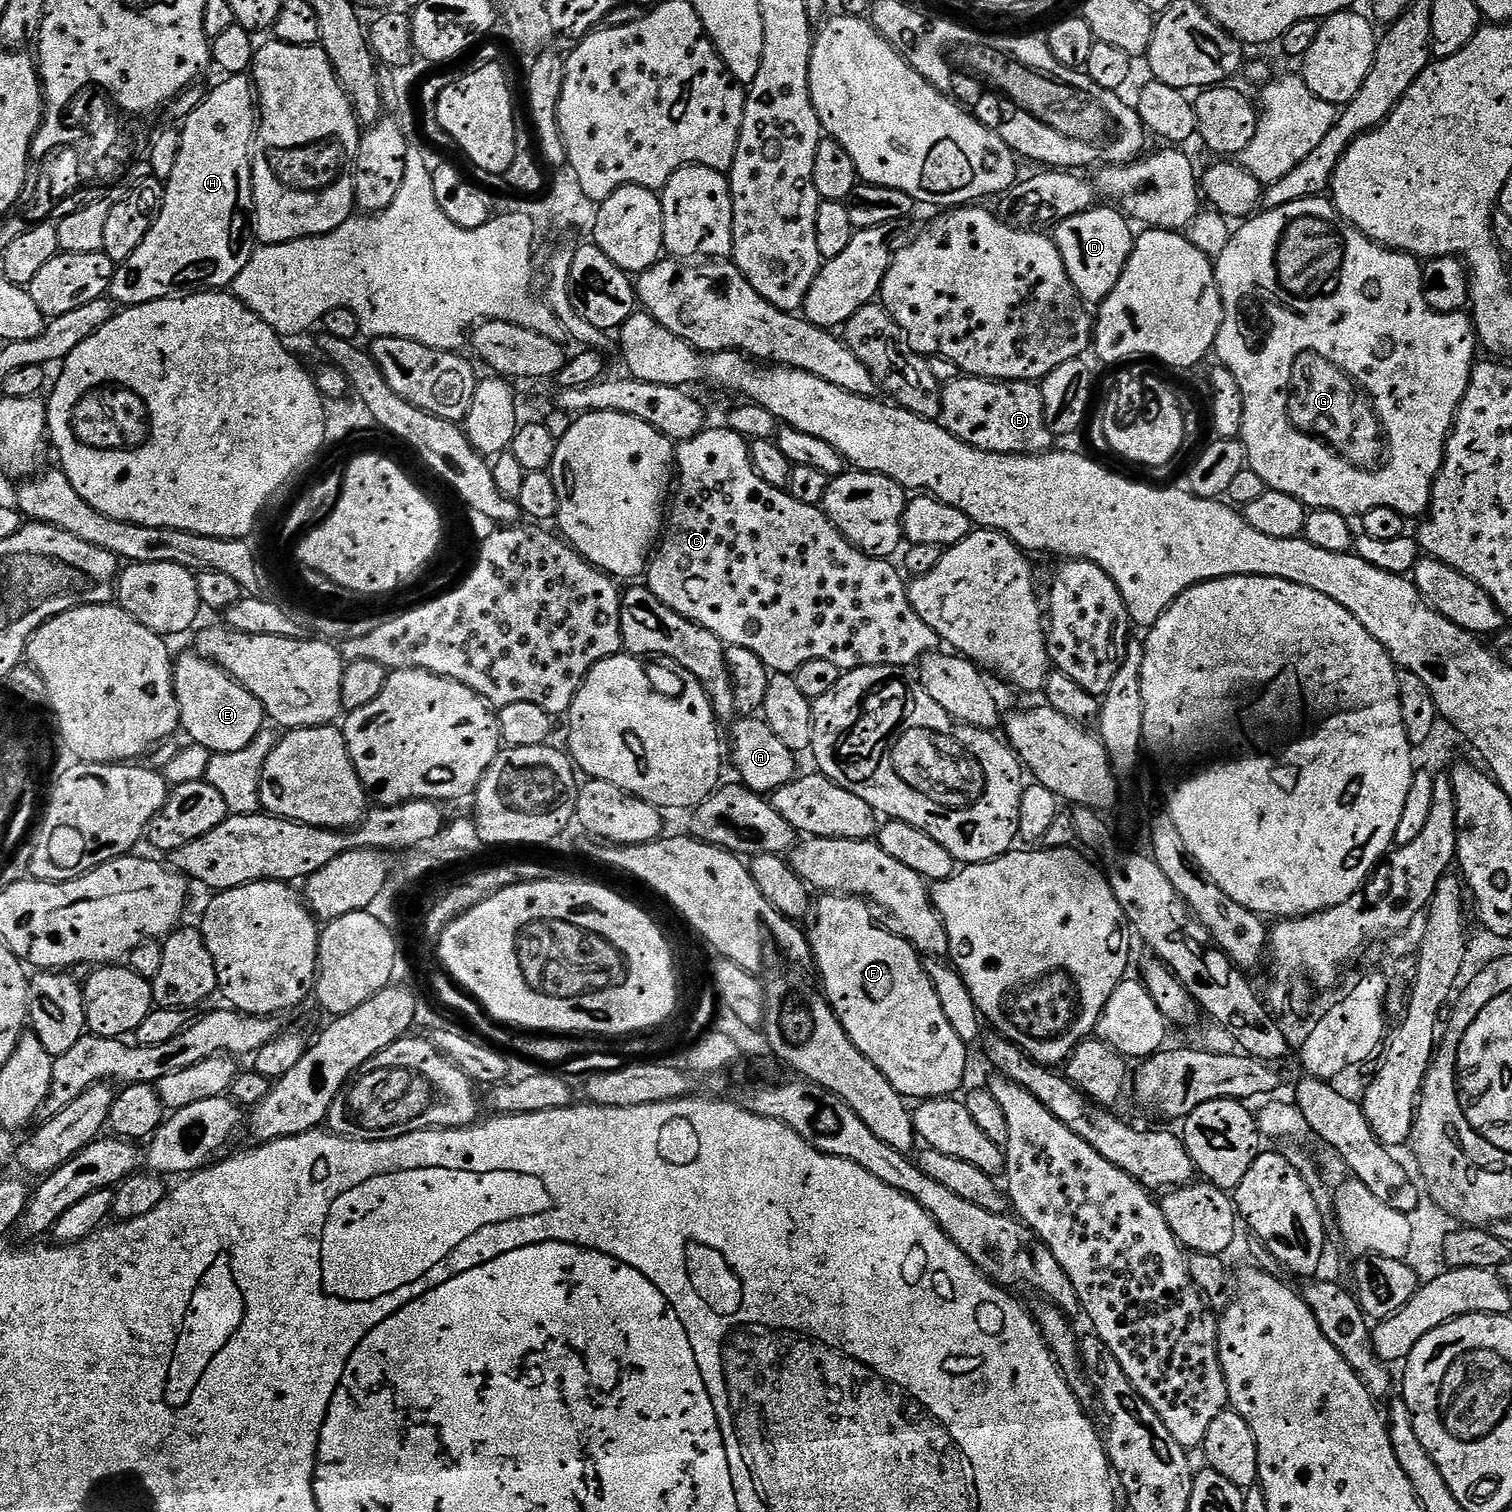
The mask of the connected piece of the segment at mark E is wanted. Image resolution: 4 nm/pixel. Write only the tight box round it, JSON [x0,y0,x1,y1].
[172,654,266,754]

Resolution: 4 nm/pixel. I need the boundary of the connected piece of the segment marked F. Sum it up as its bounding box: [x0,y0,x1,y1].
[807,894,968,1101]

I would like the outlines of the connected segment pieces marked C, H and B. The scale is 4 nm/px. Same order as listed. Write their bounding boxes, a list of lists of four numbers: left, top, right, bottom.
[[646,426,942,674],[110,75,258,306],[940,375,1054,456]]

